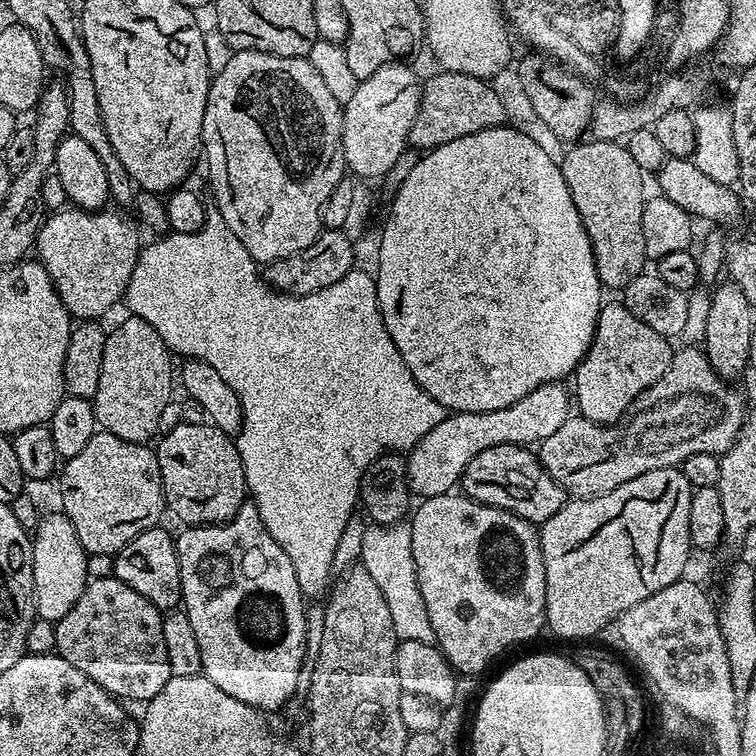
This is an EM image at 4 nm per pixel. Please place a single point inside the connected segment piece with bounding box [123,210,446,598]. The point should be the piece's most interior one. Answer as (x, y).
(324, 392)

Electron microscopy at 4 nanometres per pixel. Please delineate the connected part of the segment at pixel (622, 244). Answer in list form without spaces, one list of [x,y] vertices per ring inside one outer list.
[[[588,138],[583,143],[571,145],[570,150],[576,156],[584,152],[584,148],[592,152],[588,160],[588,168],[580,172],[575,180],[572,174],[566,175],[566,186],[570,186],[570,196],[574,198],[574,206],[582,218],[582,226],[586,226],[586,234],[590,238],[590,246],[597,263],[598,278],[605,289],[622,290],[634,278],[642,274],[639,264],[649,263],[646,254],[646,238],[642,238],[642,210],[646,193],[644,180],[646,174],[630,158],[627,147],[614,140],[597,140]]]

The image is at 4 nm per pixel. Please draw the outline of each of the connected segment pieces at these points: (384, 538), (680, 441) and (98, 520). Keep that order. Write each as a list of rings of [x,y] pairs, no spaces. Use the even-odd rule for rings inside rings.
[[[408,522],[397,524],[375,524],[368,526],[362,538],[362,550],[359,563],[374,578],[378,590],[382,590],[382,598],[386,598],[386,606],[390,609],[390,619],[394,621],[397,641],[426,642],[436,644],[434,626],[430,626],[430,614],[426,614],[426,602],[422,602],[422,590],[418,586],[418,570],[414,566],[414,546],[412,545],[412,525]]]
[[[684,346],[673,355],[670,366],[654,386],[650,386],[632,405],[623,417],[614,424],[595,424],[579,414],[562,423],[554,434],[538,444],[540,464],[563,486],[565,493],[576,498],[601,496],[610,490],[618,490],[622,482],[638,478],[650,470],[683,465],[690,454],[714,454],[728,452],[738,438],[744,425],[746,403],[732,388],[727,388],[725,377],[712,369],[712,364],[703,351],[696,346]]]
[[[98,430],[86,446],[88,450],[79,454],[80,458],[74,454],[63,461],[62,466],[70,468],[62,468],[59,473],[60,500],[64,503],[62,512],[74,526],[74,534],[78,534],[78,542],[82,542],[85,552],[112,556],[139,532],[161,523],[160,515],[166,509],[164,483],[160,477],[158,458],[148,444],[126,442],[114,434]],[[82,462],[92,462],[92,466],[88,466],[92,472],[90,482]],[[94,462],[98,462],[98,490],[88,488],[88,484],[94,486],[96,478]]]

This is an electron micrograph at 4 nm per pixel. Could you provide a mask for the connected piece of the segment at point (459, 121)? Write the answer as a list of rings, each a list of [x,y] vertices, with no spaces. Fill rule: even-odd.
[[[437,71],[437,76],[423,81],[420,90],[420,105],[418,114],[414,118],[414,126],[408,135],[408,143],[414,149],[431,150],[442,146],[446,142],[454,142],[454,138],[466,138],[466,134],[474,134],[478,130],[500,127],[497,123],[501,117],[501,106],[497,103],[499,91],[486,80],[470,78],[470,74],[458,74],[457,72]]]

